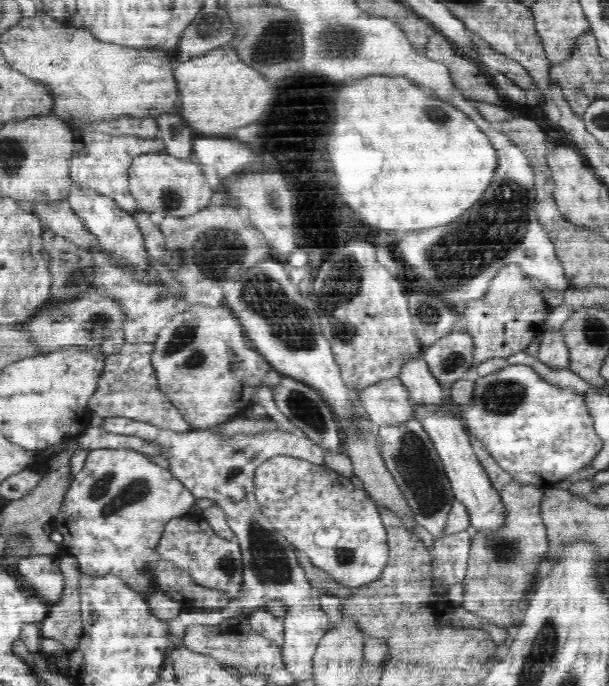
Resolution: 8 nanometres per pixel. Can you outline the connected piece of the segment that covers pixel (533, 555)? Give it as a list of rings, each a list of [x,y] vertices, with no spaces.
[[[470,436],[470,442],[475,456],[480,460],[482,467],[490,475],[492,483],[500,491],[506,509],[508,509],[508,524],[496,537],[486,538],[475,534],[472,542],[468,570],[461,582],[462,609],[474,614],[482,620],[498,627],[506,627],[512,614],[516,616],[516,622],[520,618],[522,610],[521,601],[526,598],[526,584],[532,582],[532,578],[539,576],[543,566],[540,560],[549,551],[547,526],[539,515],[539,500],[543,491],[534,485],[524,485],[516,482],[504,469],[502,469],[489,454],[489,452]]]

